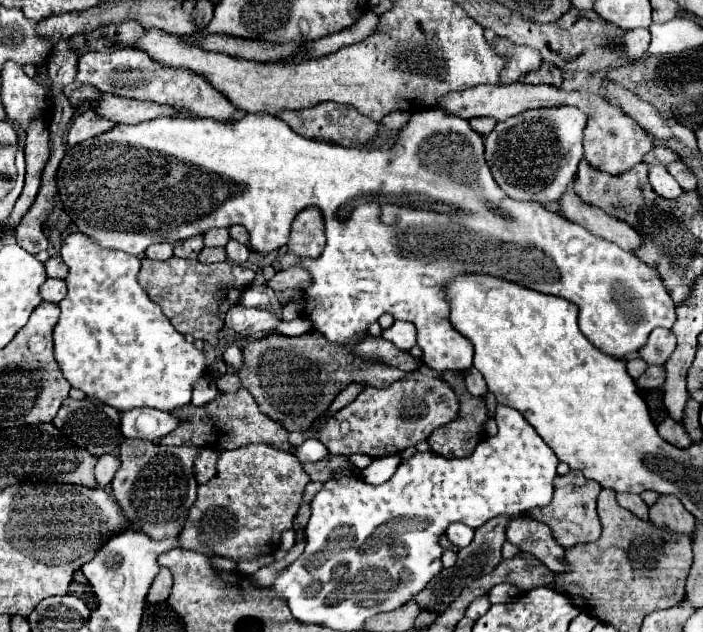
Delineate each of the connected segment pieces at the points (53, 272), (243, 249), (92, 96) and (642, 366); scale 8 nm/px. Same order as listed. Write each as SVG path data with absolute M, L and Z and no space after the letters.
M52 257L44 263L46 267L46 275L48 277L58 277L58 279L64 279L68 275L68 267L62 263L62 257Z
M230 241L228 245L226 245L226 253L228 253L228 261L232 261L232 263L244 263L246 259L248 259L248 255L250 255L250 251L248 251L248 247L246 245L240 245L240 243L236 243L236 241Z
M82 85L82 87L74 89L74 91L72 91L70 95L66 95L66 97L68 97L70 105L76 107L76 105L80 105L82 101L96 101L96 99L100 99L100 95L102 95L102 91L96 91L96 87L92 87L92 85Z
M638 357L638 359L630 359L630 361L626 363L626 371L628 371L628 375L630 375L632 379L638 379L638 377L646 371L646 367L648 367L648 363L644 363L640 357Z

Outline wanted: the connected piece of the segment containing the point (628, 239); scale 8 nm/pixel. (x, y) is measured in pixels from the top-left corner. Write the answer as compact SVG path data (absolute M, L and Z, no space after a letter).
M570 187L560 197L558 205L560 205L560 215L564 219L582 225L592 235L608 239L622 249L632 251L632 249L638 249L640 243L642 243L640 235L628 223L624 223L620 219L614 219L608 213L600 211L598 207L592 207L592 205L584 203Z

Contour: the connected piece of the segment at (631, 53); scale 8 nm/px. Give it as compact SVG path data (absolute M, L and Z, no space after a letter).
M628 29L620 35L622 53L626 59L640 59L650 45L650 31L648 29Z

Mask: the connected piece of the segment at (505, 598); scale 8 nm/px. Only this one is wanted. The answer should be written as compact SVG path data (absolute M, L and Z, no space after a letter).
M500 583L496 587L492 587L492 591L488 593L490 597L490 603L508 603L514 599L514 585L508 585L508 583Z

